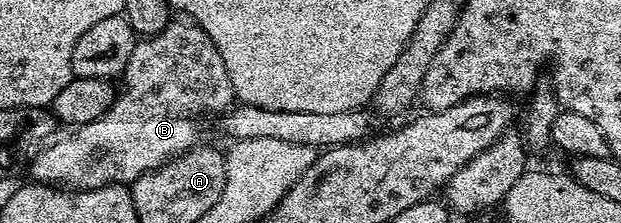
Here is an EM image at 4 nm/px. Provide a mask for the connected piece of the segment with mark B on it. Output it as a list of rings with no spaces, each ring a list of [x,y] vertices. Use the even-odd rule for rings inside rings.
[[[173,18],[168,21],[162,34],[154,34],[137,39],[134,54],[126,62],[122,73],[122,87],[116,93],[114,106],[102,118],[81,128],[72,128],[69,136],[53,139],[45,143],[31,157],[31,179],[41,184],[63,186],[69,190],[85,192],[91,188],[101,188],[107,184],[130,186],[142,174],[153,172],[168,160],[182,156],[197,147],[196,120],[207,112],[223,114],[233,107],[234,93],[230,74],[226,74],[226,62],[218,54],[218,46],[210,42],[210,34],[187,18]]]

